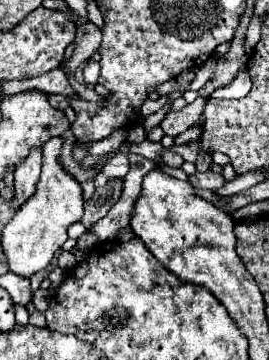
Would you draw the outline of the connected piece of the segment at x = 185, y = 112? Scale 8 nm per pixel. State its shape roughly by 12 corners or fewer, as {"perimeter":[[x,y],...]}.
{"perimeter":[[207,98],[170,110],[160,128],[178,136],[198,124]]}

